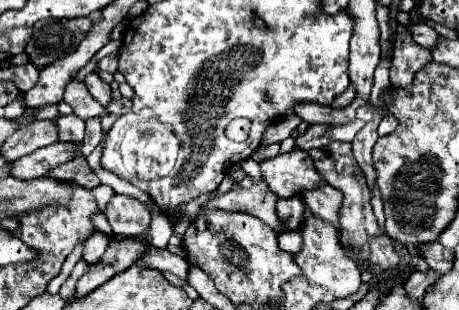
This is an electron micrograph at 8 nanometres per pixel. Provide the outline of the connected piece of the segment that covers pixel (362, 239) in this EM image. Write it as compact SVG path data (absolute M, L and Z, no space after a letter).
M334 141L324 147L324 150L323 148L312 148L310 156L314 158L314 164L316 164L318 172L324 176L324 180L330 186L344 192L344 202L340 208L340 240L346 246L352 246L356 250L356 254L352 254L352 258L370 260L372 262L370 272L374 276L378 276L384 270L396 268L398 254L394 252L392 240L376 224L376 216L370 206L370 190L366 184L366 176L354 158L351 143Z

